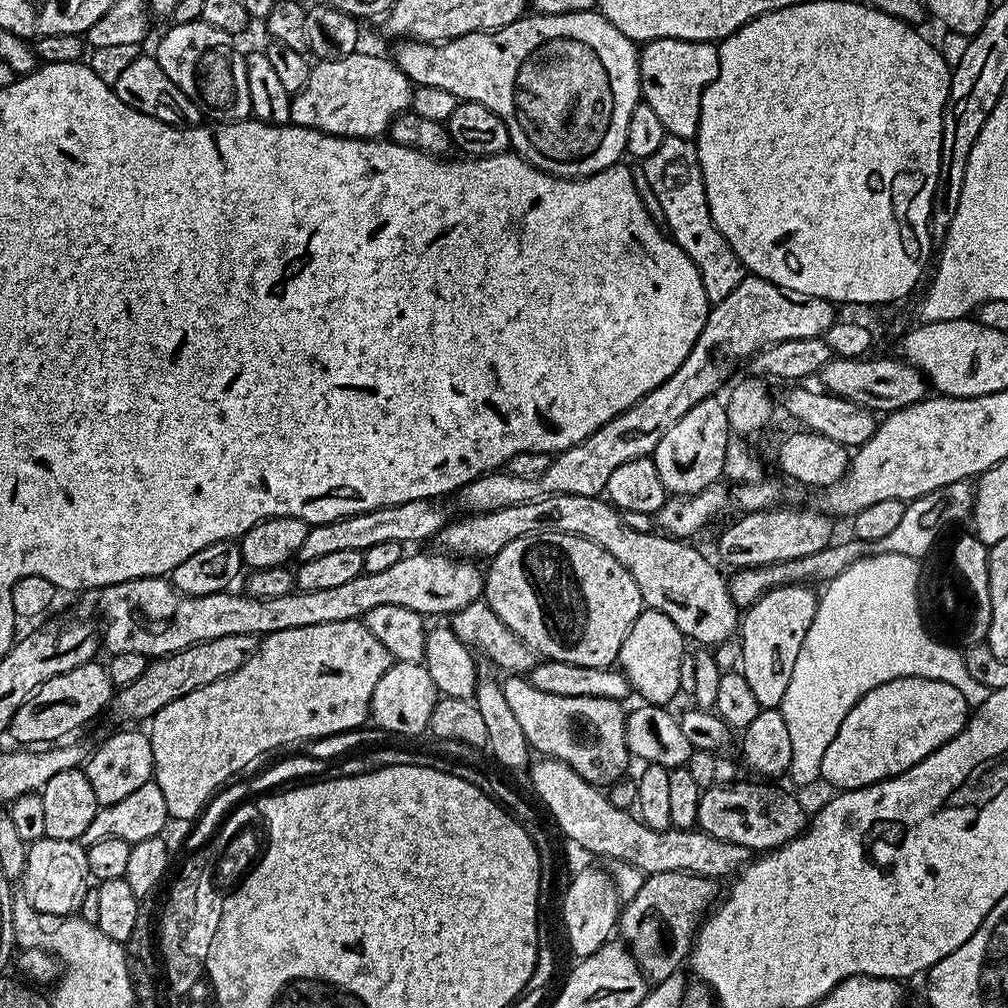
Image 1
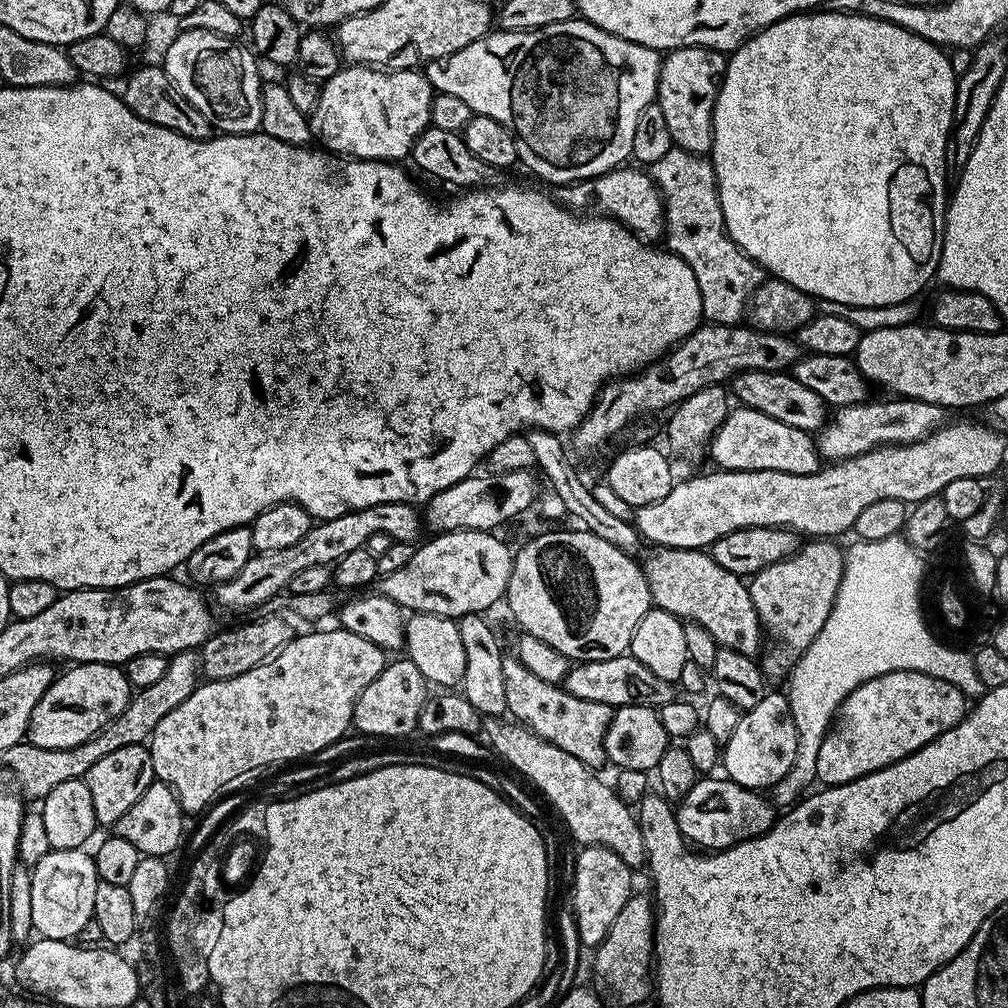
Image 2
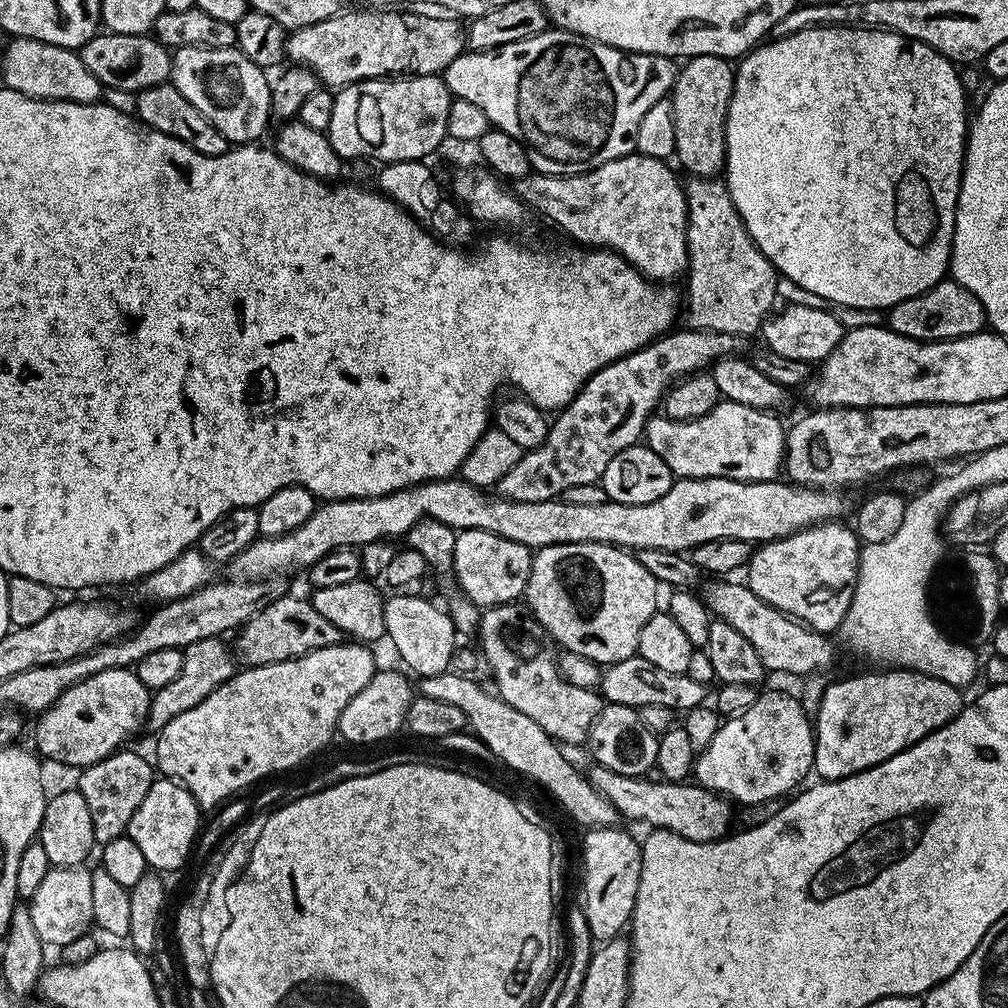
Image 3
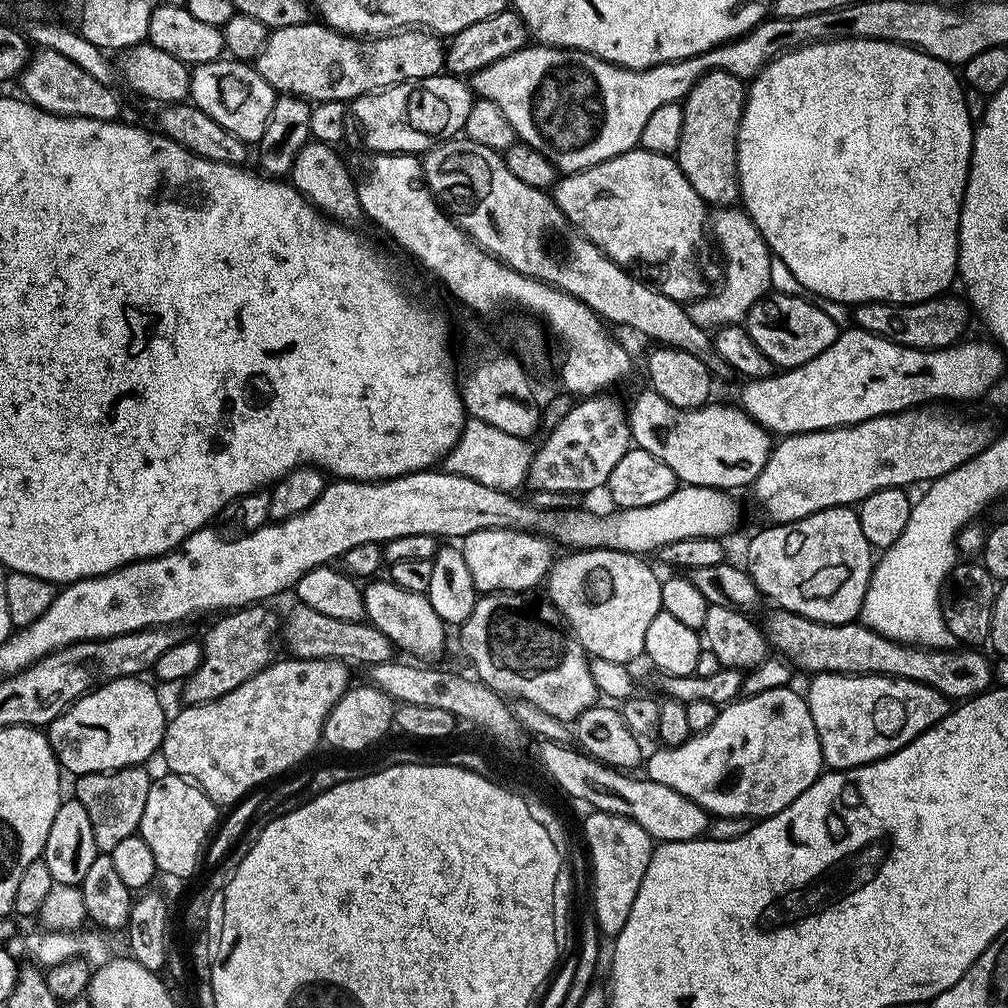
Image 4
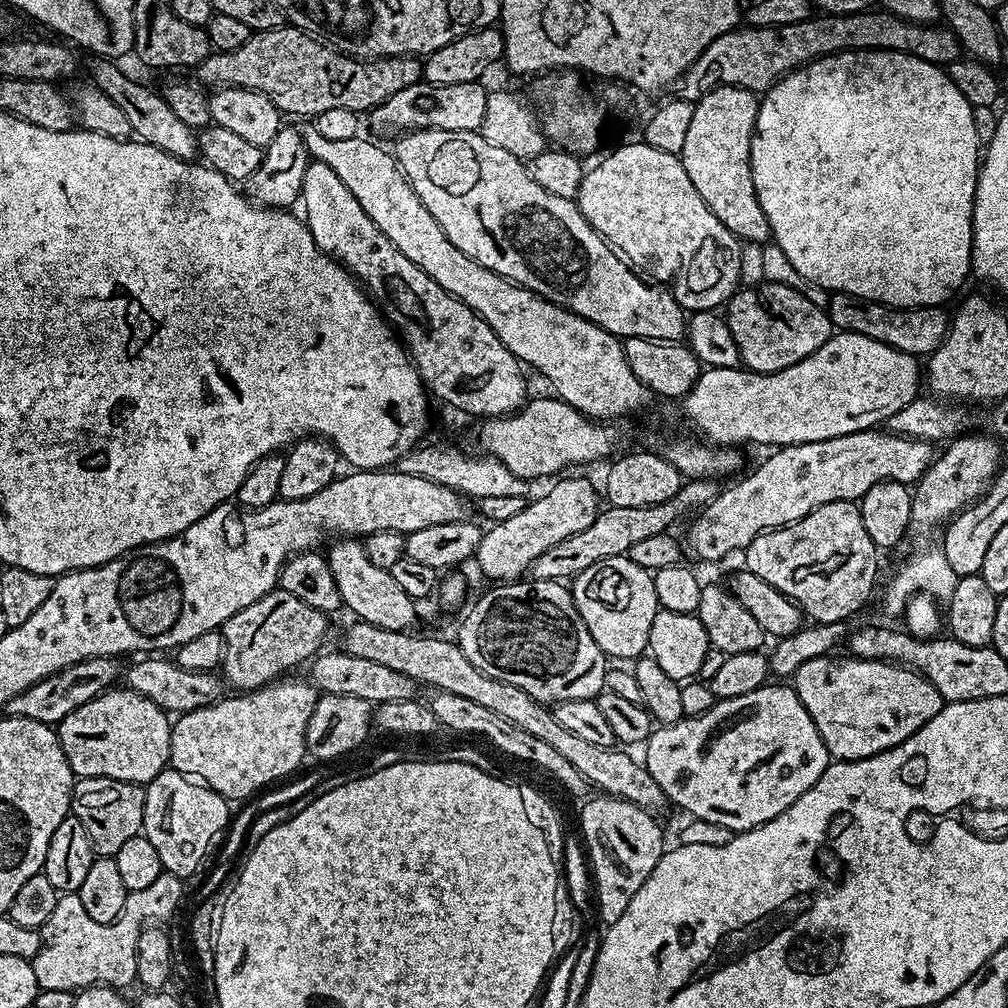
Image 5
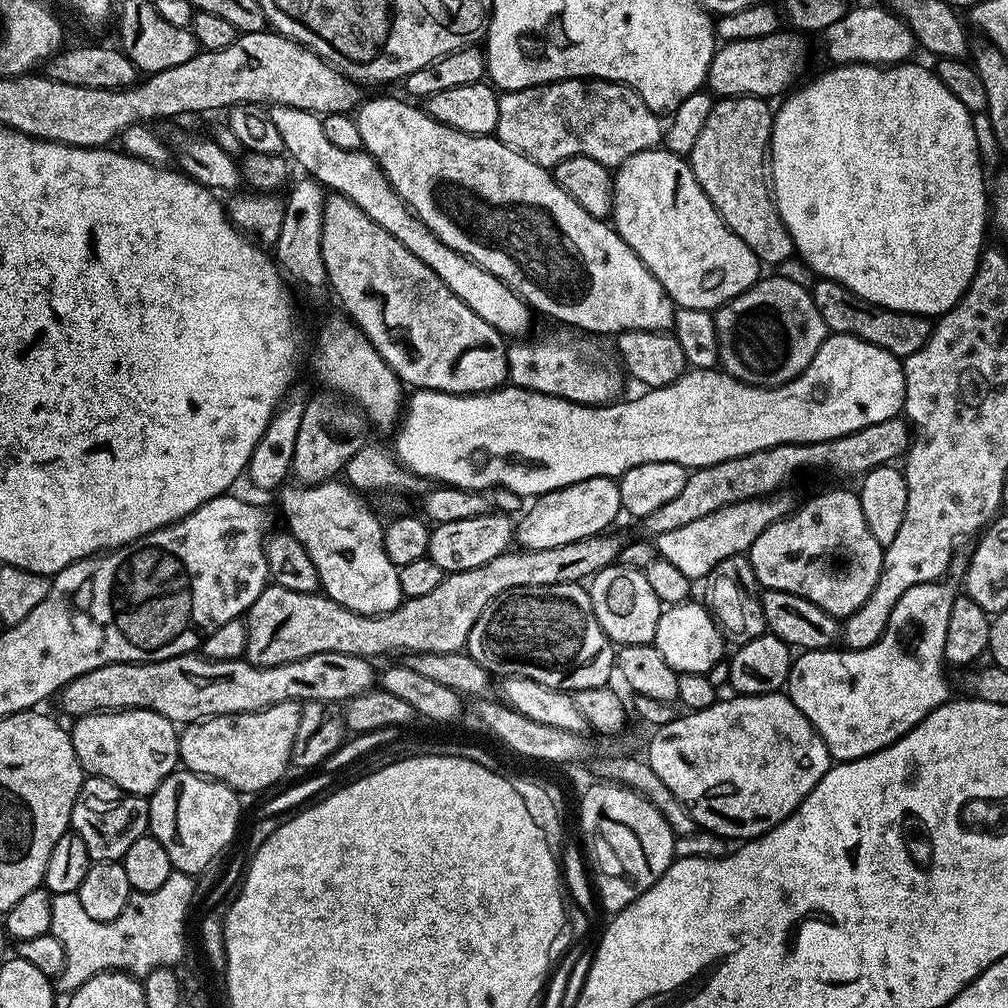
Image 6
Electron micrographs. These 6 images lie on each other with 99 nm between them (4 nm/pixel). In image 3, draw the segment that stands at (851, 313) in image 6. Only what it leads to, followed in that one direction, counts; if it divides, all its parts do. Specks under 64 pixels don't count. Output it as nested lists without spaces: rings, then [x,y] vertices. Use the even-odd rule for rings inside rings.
[[[951,278],[939,280],[930,290],[914,298],[906,298],[906,302],[898,302],[894,307],[887,309],[886,316],[887,327],[893,332],[921,342],[966,338],[970,334],[985,331],[988,324],[988,315],[984,312],[982,302],[978,302],[978,298],[970,294],[966,286]]]

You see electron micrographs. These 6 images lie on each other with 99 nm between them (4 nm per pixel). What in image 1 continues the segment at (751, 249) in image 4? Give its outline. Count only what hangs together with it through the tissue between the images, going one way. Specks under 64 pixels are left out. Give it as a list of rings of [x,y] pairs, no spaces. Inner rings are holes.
[[[665,135],[662,146],[658,146],[658,150],[650,154],[650,158],[643,160],[642,168],[643,183],[654,190],[654,198],[658,198],[658,206],[662,206],[667,235],[671,236],[700,271],[706,298],[712,304],[722,302],[722,298],[731,294],[734,286],[744,280],[746,269],[718,226],[714,226],[714,218],[706,202],[702,166],[698,162],[695,143],[686,138]]]

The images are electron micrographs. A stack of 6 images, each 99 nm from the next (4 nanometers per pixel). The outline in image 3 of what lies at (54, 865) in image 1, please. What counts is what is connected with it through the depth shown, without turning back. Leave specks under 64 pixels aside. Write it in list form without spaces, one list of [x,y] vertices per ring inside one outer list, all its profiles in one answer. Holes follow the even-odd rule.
[[[53,868],[48,871],[38,890],[30,898],[29,908],[34,928],[41,941],[49,947],[61,948],[85,935],[93,925],[91,903],[91,871],[78,868]]]

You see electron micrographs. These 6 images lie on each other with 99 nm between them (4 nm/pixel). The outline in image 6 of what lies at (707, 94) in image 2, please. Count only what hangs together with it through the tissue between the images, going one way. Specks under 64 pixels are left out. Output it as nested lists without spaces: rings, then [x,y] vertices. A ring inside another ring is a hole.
[[[725,96],[717,99],[710,110],[710,118],[706,118],[706,126],[702,126],[702,134],[698,134],[698,142],[694,142],[694,150],[690,153],[690,163],[694,170],[694,178],[698,178],[698,186],[710,198],[714,210],[726,222],[750,250],[759,258],[761,265],[784,264],[793,259],[792,239],[776,209],[776,201],[770,187],[770,172],[766,165],[770,160],[772,143],[773,109],[768,109],[769,101],[758,96]]]

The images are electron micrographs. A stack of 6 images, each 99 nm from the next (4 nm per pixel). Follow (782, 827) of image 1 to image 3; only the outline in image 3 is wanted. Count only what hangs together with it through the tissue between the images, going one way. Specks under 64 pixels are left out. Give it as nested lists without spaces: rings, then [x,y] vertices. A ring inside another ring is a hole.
[[[594,764],[591,765],[591,769],[587,769],[586,775],[588,777],[588,780],[591,782],[592,785],[596,789],[599,790],[599,792],[607,798],[608,801],[612,805],[614,805],[616,812],[619,812],[621,817],[623,819],[630,819],[630,820],[644,820],[646,823],[648,823],[649,827],[655,827],[655,828],[662,828],[662,829],[668,829],[672,833],[678,834],[680,837],[689,838],[692,842],[698,842],[699,844],[706,844],[710,841],[716,841],[725,838],[727,835],[729,835],[729,832],[731,831],[731,824],[734,824],[734,808],[733,805],[723,796],[719,796],[716,793],[712,791],[708,791],[705,788],[701,787],[700,785],[693,784],[690,782],[677,782],[677,781],[665,781],[665,780],[657,780],[658,782],[652,781],[652,778],[643,778],[643,777],[632,777],[632,776],[626,776],[626,775],[618,775],[614,774],[613,771],[609,770],[606,767],[602,767],[600,765]]]

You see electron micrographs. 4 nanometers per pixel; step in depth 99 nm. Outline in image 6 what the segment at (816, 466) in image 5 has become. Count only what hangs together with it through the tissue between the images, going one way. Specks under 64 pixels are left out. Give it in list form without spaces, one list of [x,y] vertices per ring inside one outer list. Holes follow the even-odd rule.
[[[784,495],[759,496],[756,500],[722,506],[722,510],[714,510],[714,514],[706,514],[706,518],[698,518],[687,526],[678,526],[678,530],[666,530],[664,534],[658,534],[654,537],[654,543],[659,559],[678,566],[678,570],[682,570],[682,574],[686,574],[690,581],[699,582],[700,579],[703,581],[711,577],[718,562],[745,555],[754,542],[758,542],[758,534],[762,534],[762,530],[793,511],[794,503]]]

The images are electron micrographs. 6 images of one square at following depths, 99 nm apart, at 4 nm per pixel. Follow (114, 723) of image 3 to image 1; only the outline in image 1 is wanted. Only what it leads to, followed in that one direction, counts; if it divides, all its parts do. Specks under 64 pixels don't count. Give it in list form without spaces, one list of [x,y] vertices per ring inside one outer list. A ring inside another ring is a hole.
[[[89,662],[61,676],[50,678],[37,692],[26,698],[8,723],[8,732],[20,746],[48,746],[63,741],[87,720],[92,720],[112,703],[114,685],[103,663]]]

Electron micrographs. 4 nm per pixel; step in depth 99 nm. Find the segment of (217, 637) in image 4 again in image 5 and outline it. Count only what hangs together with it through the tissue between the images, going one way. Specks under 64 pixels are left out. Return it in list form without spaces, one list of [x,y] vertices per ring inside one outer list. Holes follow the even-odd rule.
[[[277,587],[267,592],[258,602],[246,606],[246,610],[238,610],[238,614],[224,624],[223,679],[231,687],[233,684],[237,693],[253,692],[291,673],[288,672],[291,668],[307,665],[325,647],[328,620],[325,613],[314,610],[314,606],[306,606],[306,602],[286,590]]]

